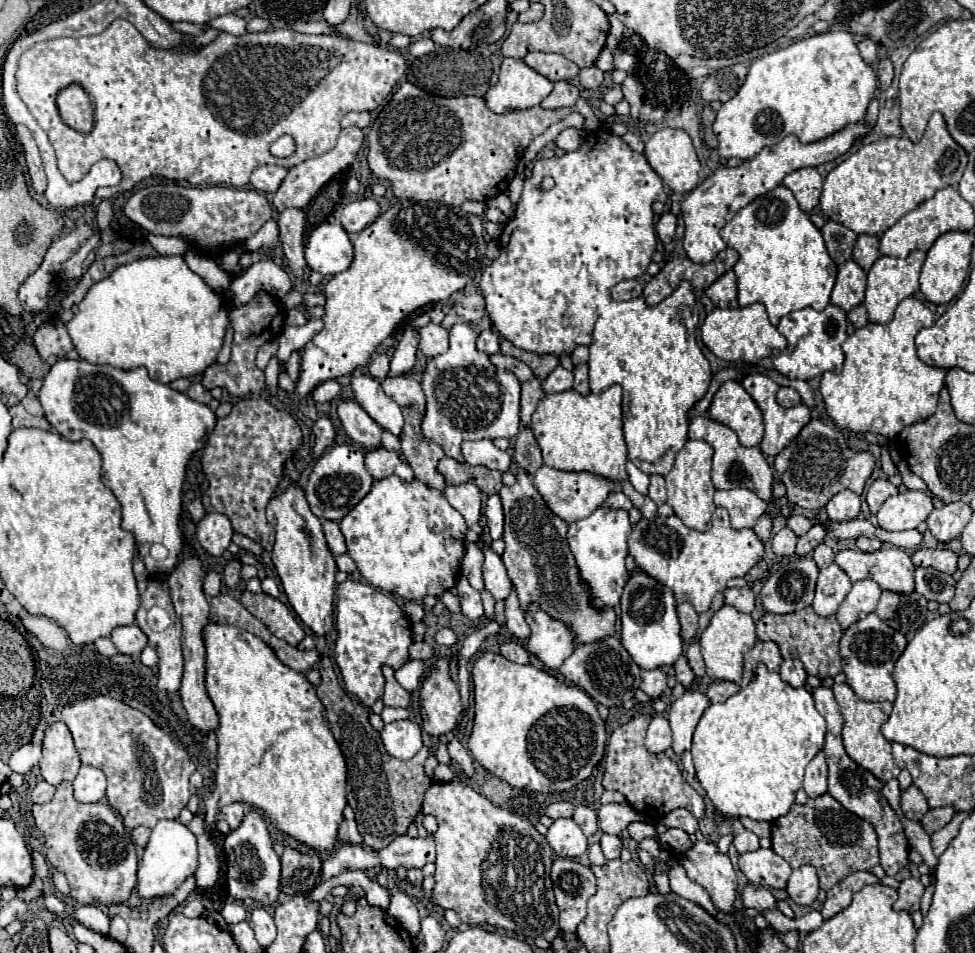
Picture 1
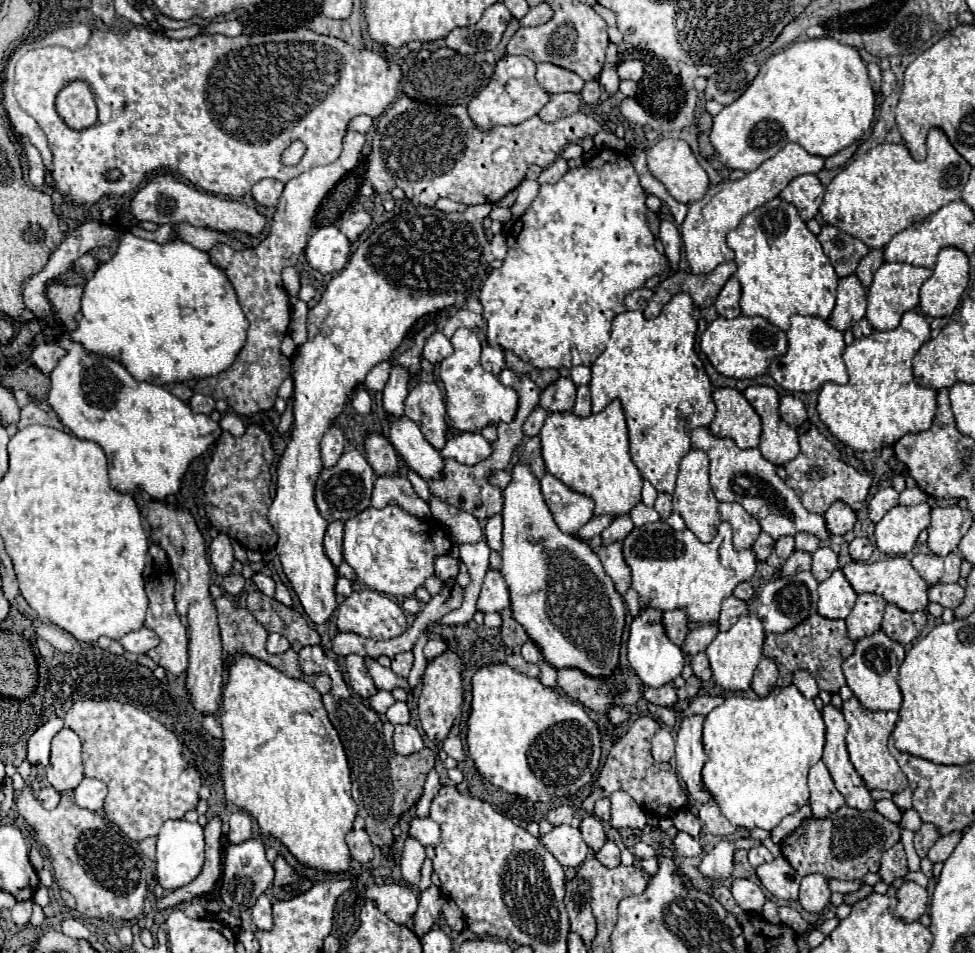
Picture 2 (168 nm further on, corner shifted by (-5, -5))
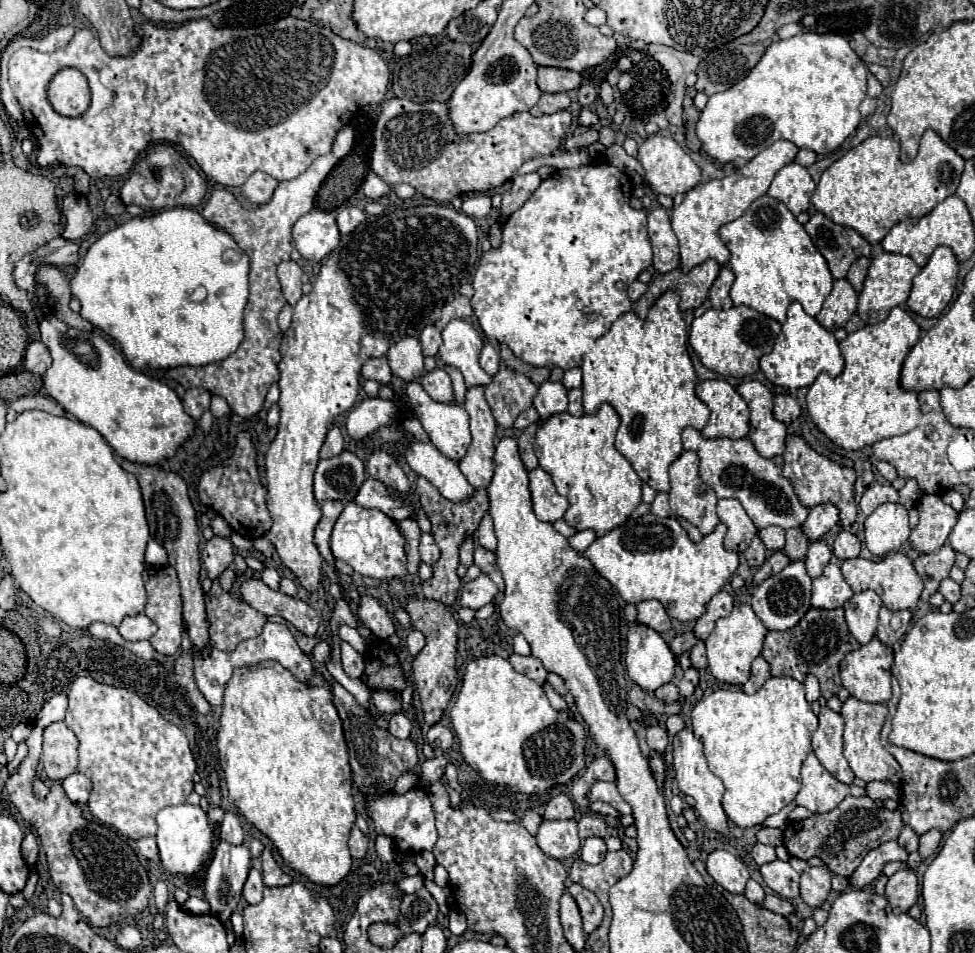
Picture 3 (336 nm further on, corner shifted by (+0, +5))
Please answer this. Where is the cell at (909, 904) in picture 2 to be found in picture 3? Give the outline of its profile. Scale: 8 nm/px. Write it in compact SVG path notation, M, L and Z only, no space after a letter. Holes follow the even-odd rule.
M911 870L895 872L885 886L885 898L895 914L907 912L919 898L919 882L915 874Z

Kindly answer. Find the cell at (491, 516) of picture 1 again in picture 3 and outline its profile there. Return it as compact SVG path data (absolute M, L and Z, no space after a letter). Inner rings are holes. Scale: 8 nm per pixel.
M485 514L479 528L477 528L477 540L483 548L495 552L497 548L497 538L495 538L495 532L493 532L493 522L491 522L491 516Z

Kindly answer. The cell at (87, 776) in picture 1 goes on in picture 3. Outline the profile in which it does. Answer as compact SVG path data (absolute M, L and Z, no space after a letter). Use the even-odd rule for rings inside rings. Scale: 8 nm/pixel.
M79 772L67 776L63 782L63 790L65 794L69 796L71 802L75 804L85 804L89 800L89 794L91 794L91 780Z

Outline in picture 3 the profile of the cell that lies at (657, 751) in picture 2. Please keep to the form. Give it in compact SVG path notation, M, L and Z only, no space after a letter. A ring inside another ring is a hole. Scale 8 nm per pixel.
M649 726L647 728L647 744L651 750L655 750L657 754L663 754L665 748L667 748L667 730L661 728L661 726Z

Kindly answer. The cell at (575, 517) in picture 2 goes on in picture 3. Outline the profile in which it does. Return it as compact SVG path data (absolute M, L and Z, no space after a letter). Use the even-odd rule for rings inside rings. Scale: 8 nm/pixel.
M535 468L529 472L529 492L531 492L533 512L541 522L561 520L565 510L569 508L567 498L557 494L553 480L541 468Z

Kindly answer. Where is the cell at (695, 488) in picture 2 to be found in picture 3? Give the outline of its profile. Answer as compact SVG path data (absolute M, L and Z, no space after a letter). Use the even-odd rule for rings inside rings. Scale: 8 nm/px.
M689 450L683 452L669 468L669 480L671 480L671 492L669 492L669 500L671 500L671 510L675 506L675 512L679 518L691 522L693 526L699 528L699 532L703 536L711 534L715 530L715 526L719 524L717 512L715 512L715 504L717 504L717 496L715 492L699 478L699 458L697 454L691 454Z

